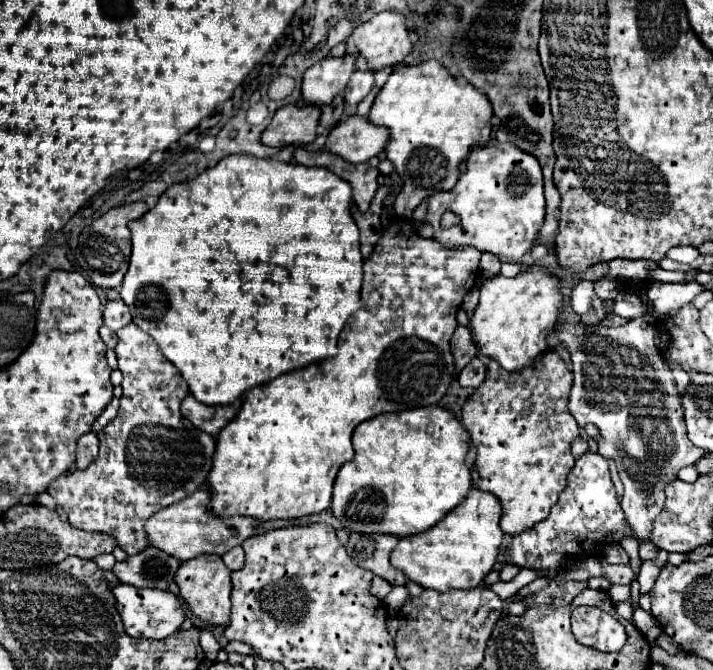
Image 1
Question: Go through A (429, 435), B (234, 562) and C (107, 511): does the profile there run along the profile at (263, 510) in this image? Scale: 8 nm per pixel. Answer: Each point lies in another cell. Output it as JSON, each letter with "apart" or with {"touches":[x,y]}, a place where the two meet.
{"A":{"touches":[353,445]},"B":"apart","C":{"touches":[212,460]}}

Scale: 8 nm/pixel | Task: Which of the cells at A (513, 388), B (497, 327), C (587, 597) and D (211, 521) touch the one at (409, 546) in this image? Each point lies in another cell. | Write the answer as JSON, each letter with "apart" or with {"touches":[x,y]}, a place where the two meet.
{"A":{"touches":[499,504]},"B":"apart","C":"apart","D":"apart"}

